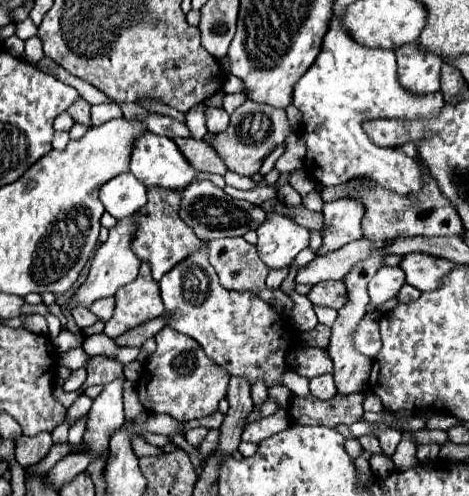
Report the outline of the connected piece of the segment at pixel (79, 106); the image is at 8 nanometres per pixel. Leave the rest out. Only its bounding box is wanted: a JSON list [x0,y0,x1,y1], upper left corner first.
[67,99,91,127]

